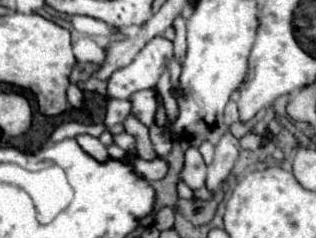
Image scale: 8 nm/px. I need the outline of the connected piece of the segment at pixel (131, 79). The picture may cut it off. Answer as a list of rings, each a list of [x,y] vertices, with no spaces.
[[[150,39],[130,65],[112,73],[106,87],[106,99],[128,99],[136,91],[154,89],[172,57],[174,47],[168,39]]]

